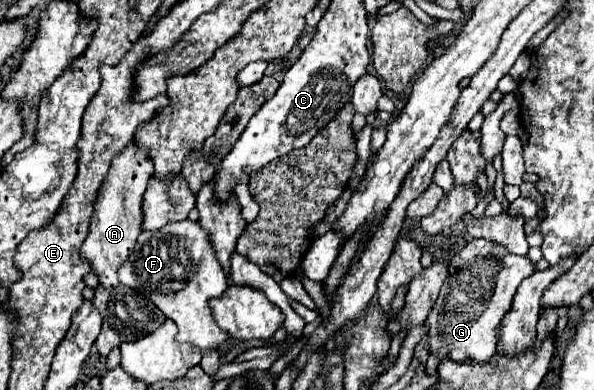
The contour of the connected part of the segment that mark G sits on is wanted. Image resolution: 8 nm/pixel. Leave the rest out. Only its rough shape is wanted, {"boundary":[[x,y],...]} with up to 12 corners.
{"boundary":[[469,241],[427,317],[429,353],[493,357],[529,257]]}

